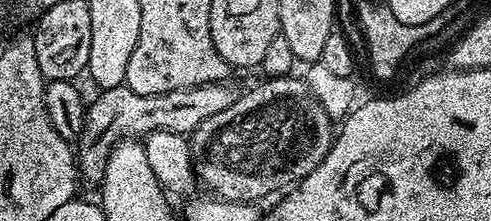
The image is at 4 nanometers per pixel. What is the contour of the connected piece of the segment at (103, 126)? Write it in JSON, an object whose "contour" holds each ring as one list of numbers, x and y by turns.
{"contour":[[218,81,216,83,201,84,195,88,177,88,166,91,164,94,140,95,132,91,126,85,120,87,110,87,99,91,98,96,87,105,85,126,82,128,82,135,76,144,76,163,81,179,86,180,94,186,101,185,102,175,106,169,106,160,110,156,111,150,119,140,145,138,161,129,166,129,172,133,189,135,198,128,200,122,206,121,213,114,226,110,228,106,239,100,242,88,232,81]]}

